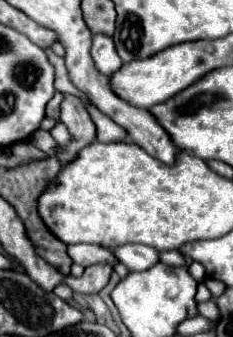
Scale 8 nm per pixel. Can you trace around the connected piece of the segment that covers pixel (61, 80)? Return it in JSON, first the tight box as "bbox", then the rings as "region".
{"bbox":[44,48,92,104],"region":[[[45,48],[44,50],[51,64],[55,68],[54,86],[56,90],[82,98],[82,100],[84,100],[84,104],[92,104],[92,102],[88,102],[88,98],[84,96],[84,93],[79,91],[70,81],[64,58],[57,56],[50,48]]]}

